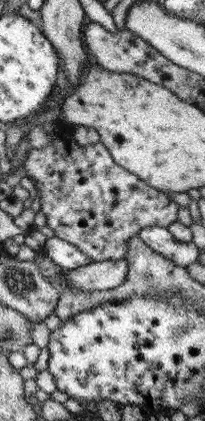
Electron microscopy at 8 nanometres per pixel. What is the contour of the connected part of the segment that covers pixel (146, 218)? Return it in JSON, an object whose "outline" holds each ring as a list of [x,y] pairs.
{"outline":[[[63,124],[42,125],[52,143],[41,150],[32,148],[23,163],[28,177],[39,189],[41,210],[47,217],[47,226],[55,233],[59,240],[75,246],[91,262],[103,260],[119,260],[126,256],[129,240],[137,236],[142,228],[150,226],[168,227],[177,221],[178,205],[167,194],[149,186],[135,174],[116,165],[108,148],[101,142],[81,147],[75,141],[72,126]]]}

